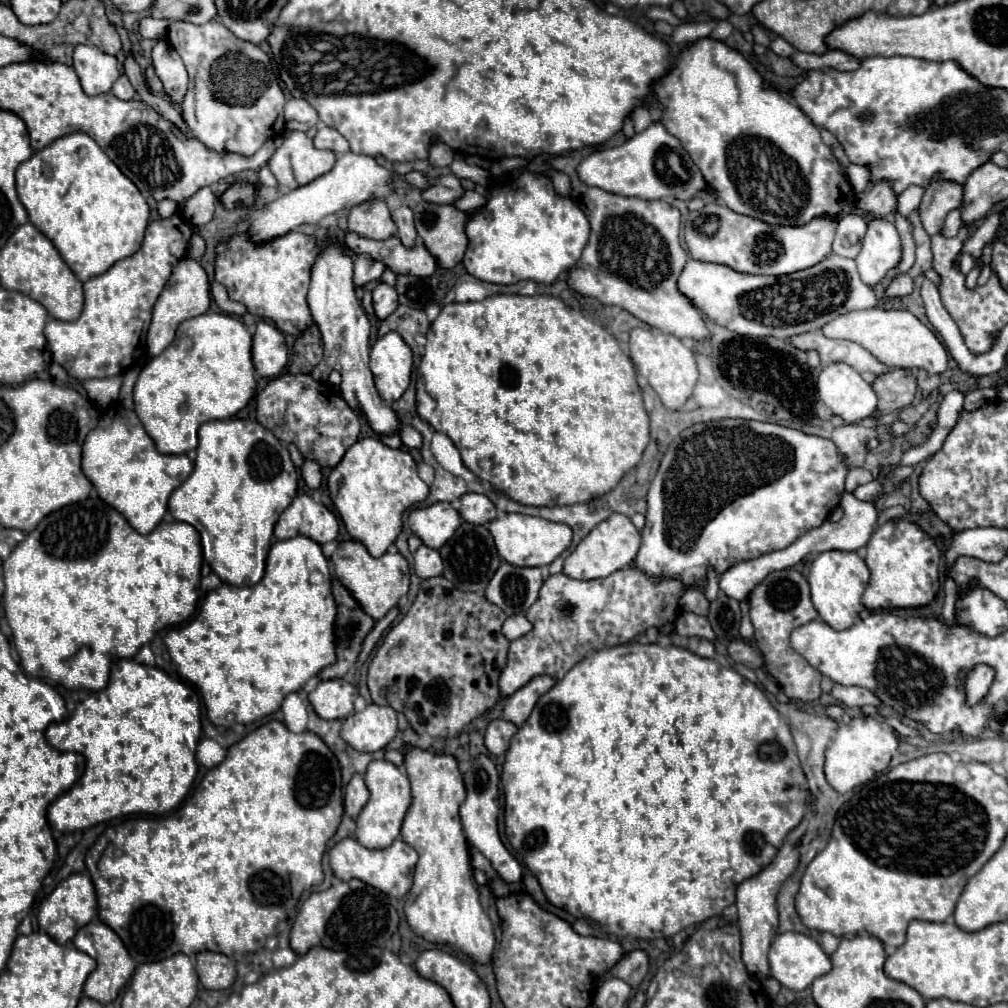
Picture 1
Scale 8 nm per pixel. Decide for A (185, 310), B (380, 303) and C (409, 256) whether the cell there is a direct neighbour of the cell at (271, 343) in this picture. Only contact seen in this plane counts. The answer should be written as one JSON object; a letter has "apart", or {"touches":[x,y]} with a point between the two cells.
{"A":"apart","B":"apart","C":"apart"}

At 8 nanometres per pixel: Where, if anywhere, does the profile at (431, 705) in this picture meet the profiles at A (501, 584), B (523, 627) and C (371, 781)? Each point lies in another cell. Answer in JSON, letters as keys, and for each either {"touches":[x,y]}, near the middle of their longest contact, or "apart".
{"A":{"touches":[494,605]},"B":{"touches":[501,630]},"C":"apart"}

